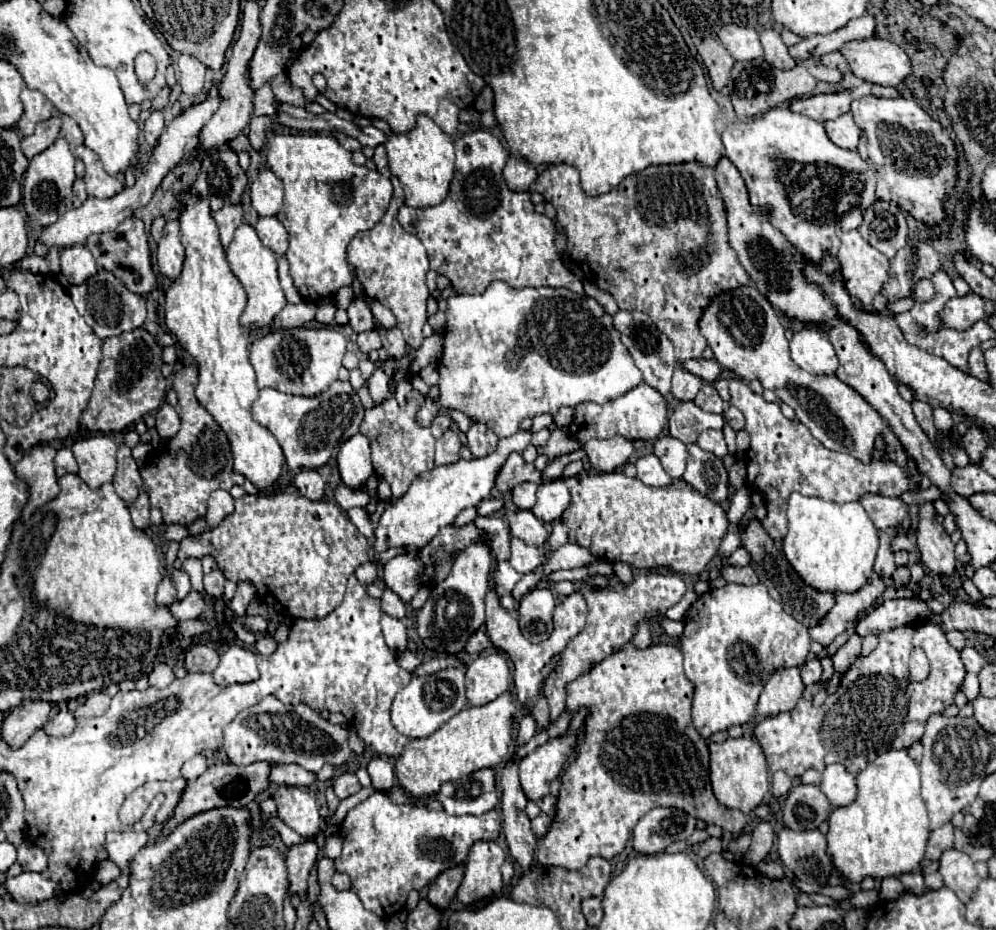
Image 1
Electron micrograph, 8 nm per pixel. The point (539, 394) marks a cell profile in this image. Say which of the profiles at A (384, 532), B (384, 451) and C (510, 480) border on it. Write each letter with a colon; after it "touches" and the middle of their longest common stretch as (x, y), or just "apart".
A: touches (510, 436)
B: touches (423, 405)
C: apart

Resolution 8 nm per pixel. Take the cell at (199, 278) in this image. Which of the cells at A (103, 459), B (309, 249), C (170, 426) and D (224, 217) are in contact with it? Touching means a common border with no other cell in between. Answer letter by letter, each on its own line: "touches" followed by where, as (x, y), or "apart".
A: apart
B: apart
C: apart
D: touches (218, 231)

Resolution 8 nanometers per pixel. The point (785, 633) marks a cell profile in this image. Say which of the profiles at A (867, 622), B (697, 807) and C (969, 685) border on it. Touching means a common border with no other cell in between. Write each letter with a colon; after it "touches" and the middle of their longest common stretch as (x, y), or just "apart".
A: apart
B: touches (693, 693)
C: apart

